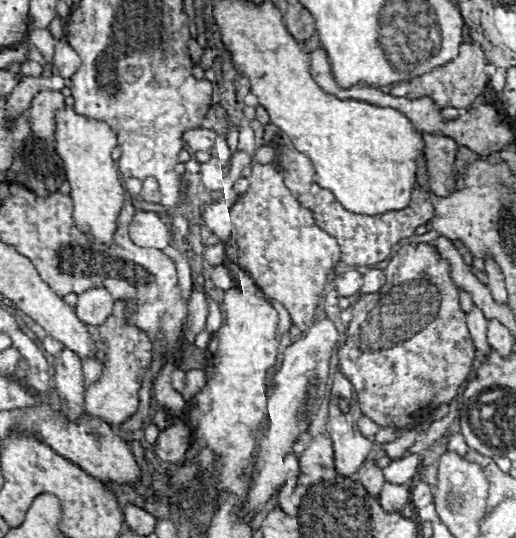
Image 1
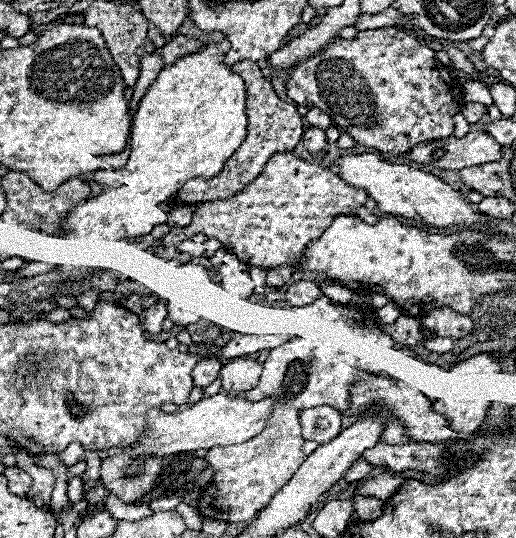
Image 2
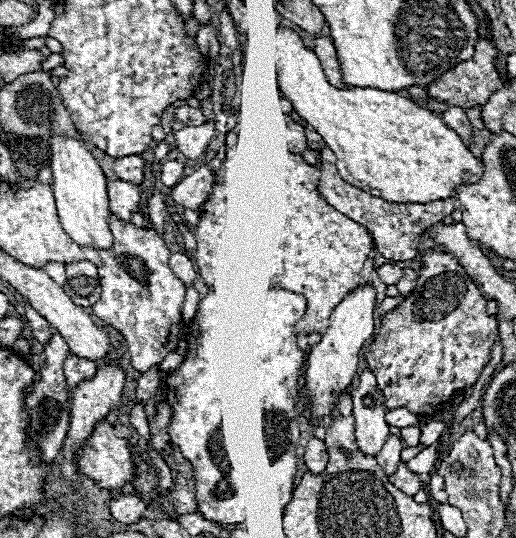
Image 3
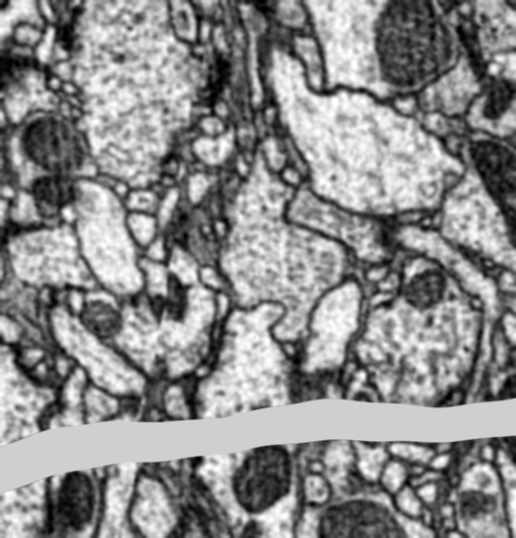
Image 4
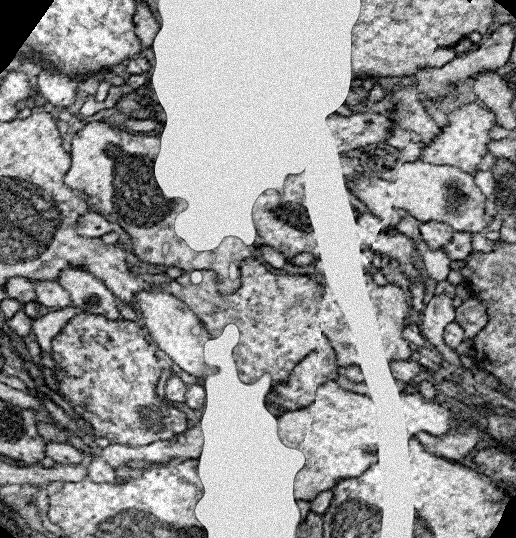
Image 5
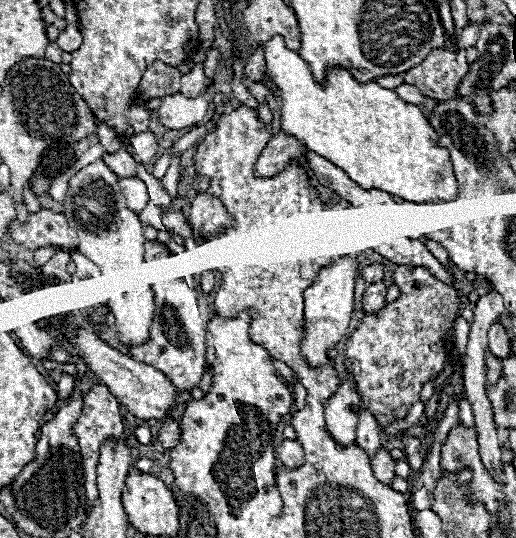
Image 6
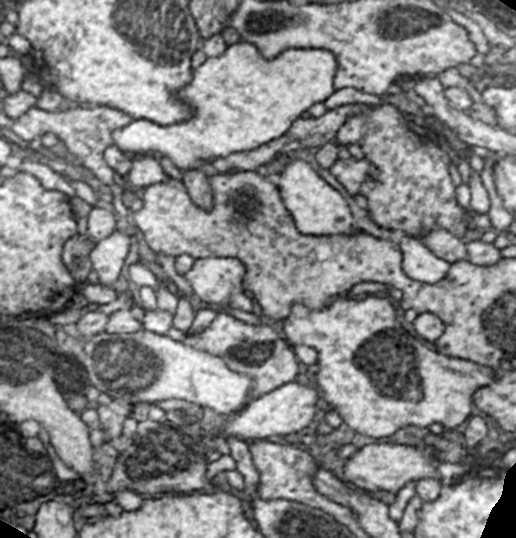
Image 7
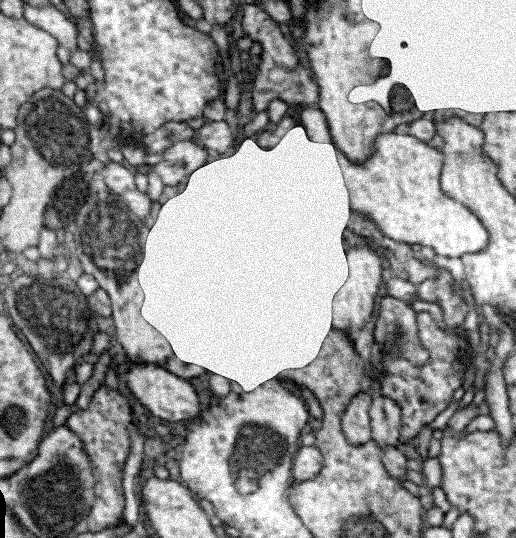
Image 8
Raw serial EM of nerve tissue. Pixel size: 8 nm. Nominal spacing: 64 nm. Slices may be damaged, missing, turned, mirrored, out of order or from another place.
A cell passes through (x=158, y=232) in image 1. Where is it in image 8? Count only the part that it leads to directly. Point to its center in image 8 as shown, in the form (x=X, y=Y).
(x=141, y=204)

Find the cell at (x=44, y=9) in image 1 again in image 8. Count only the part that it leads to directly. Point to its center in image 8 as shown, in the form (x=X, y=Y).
(x=12, y=7)

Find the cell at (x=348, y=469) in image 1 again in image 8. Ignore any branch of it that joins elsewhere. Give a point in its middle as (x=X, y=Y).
(x=356, y=423)

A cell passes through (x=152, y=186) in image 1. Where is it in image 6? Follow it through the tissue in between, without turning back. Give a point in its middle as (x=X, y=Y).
(x=123, y=163)

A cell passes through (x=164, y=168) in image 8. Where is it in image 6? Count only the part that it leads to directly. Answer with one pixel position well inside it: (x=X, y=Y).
(x=178, y=112)

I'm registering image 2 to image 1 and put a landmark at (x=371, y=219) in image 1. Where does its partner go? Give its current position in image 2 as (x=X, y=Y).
(x=254, y=120)

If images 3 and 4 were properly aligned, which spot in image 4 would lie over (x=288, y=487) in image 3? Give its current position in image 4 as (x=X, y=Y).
(x=286, y=525)

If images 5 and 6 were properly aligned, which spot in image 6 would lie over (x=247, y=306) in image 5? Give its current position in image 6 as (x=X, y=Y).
(x=260, y=285)

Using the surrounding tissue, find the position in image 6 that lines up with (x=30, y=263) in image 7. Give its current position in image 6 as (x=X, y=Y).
(x=122, y=38)

